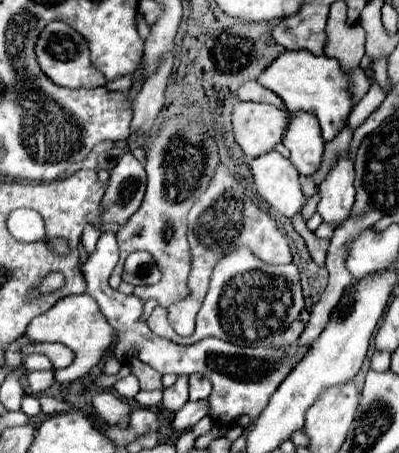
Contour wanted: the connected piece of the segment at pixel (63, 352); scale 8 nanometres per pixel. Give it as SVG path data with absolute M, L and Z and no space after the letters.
M36 344L36 346L24 348L24 354L32 354L32 352L46 354L56 368L70 366L74 362L74 356L76 356L68 346L62 346L62 344Z

